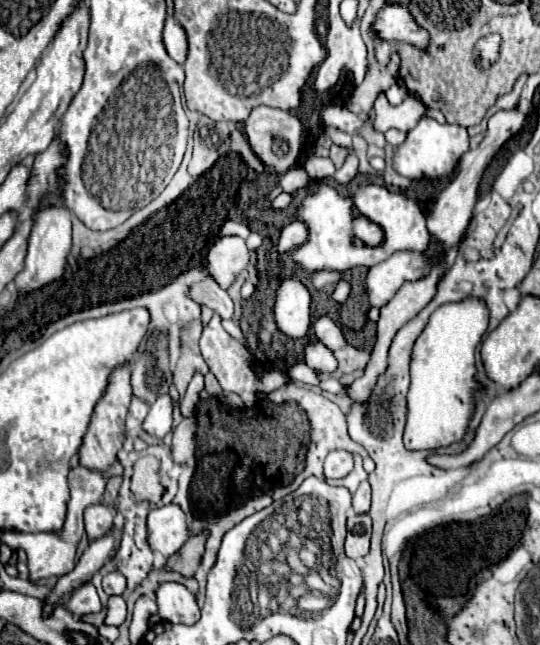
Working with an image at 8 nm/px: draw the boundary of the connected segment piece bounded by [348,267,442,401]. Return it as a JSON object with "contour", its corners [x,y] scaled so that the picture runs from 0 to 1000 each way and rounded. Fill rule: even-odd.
{"contour":[[[807,414],[800,417],[800,423],[789,429],[789,433],[778,433],[778,436],[767,436],[767,439],[748,439],[744,448],[733,454],[733,460],[726,460],[726,467],[719,473],[711,473],[711,479],[704,479],[704,495],[700,495],[700,526],[696,526],[696,535],[693,535],[693,544],[685,550],[685,563],[678,566],[678,575],[667,588],[659,588],[648,603],[644,603],[644,612],[652,616],[652,622],[674,622],[674,616],[681,616],[681,609],[689,606],[689,597],[696,594],[696,584],[704,578],[711,578],[715,572],[715,557],[719,557],[719,538],[733,519],[733,513],[752,504],[763,491],[770,491],[793,470],[796,464],[804,460],[807,454],[807,442],[811,442],[811,423],[819,420],[819,414]]]}

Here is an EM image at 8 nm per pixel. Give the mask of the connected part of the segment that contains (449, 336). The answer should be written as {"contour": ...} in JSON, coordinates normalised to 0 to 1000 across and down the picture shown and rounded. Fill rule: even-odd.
{"contour":[[[867,464],[837,473],[819,473],[811,476],[785,516],[774,522],[763,547],[763,566],[759,566],[759,606],[756,606],[756,653],[752,653],[752,668],[748,668],[748,687],[756,696],[807,696],[807,693],[826,693],[841,684],[852,684],[863,671],[867,650],[878,637],[874,619],[885,612],[881,594],[878,594],[878,544],[881,535],[893,529],[893,519],[904,510],[904,479],[896,467],[889,464]]]}

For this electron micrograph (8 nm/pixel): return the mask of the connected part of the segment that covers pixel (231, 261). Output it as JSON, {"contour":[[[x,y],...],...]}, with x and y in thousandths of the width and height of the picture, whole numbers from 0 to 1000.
{"contour":[[[407,367],[385,392],[385,423],[415,448],[459,414],[459,383],[444,367]]]}

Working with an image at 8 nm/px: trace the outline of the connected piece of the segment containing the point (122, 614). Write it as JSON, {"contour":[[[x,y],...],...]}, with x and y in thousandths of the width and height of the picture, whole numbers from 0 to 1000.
{"contour":[[[204,926],[196,941],[200,941],[200,953],[196,953],[193,969],[222,972],[230,966],[230,960],[233,960],[233,932],[226,926]]]}

